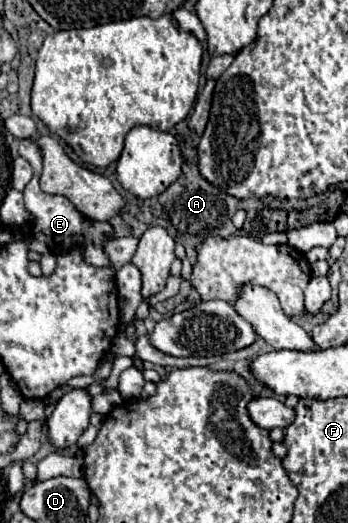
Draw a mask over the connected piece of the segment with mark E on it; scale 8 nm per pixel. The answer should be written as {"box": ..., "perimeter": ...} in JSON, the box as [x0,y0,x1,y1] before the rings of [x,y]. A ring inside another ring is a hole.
{"box":[20,139,112,267],"perimeter":[[[22,139],[20,141],[20,155],[32,165],[32,181],[26,185],[24,189],[24,203],[26,203],[26,209],[34,215],[34,221],[28,223],[30,227],[30,233],[34,237],[40,237],[42,241],[46,241],[54,251],[60,251],[64,247],[70,247],[74,241],[78,241],[80,245],[84,245],[84,257],[86,257],[86,263],[90,265],[96,265],[96,267],[106,267],[110,265],[110,261],[106,259],[106,255],[102,253],[102,245],[112,237],[112,227],[108,223],[102,223],[102,221],[92,221],[92,219],[86,219],[66,197],[62,195],[48,195],[44,193],[40,187],[38,187],[38,179],[40,179],[40,171],[42,171],[42,157],[40,157],[40,151],[38,147],[34,145],[32,139]]]}

